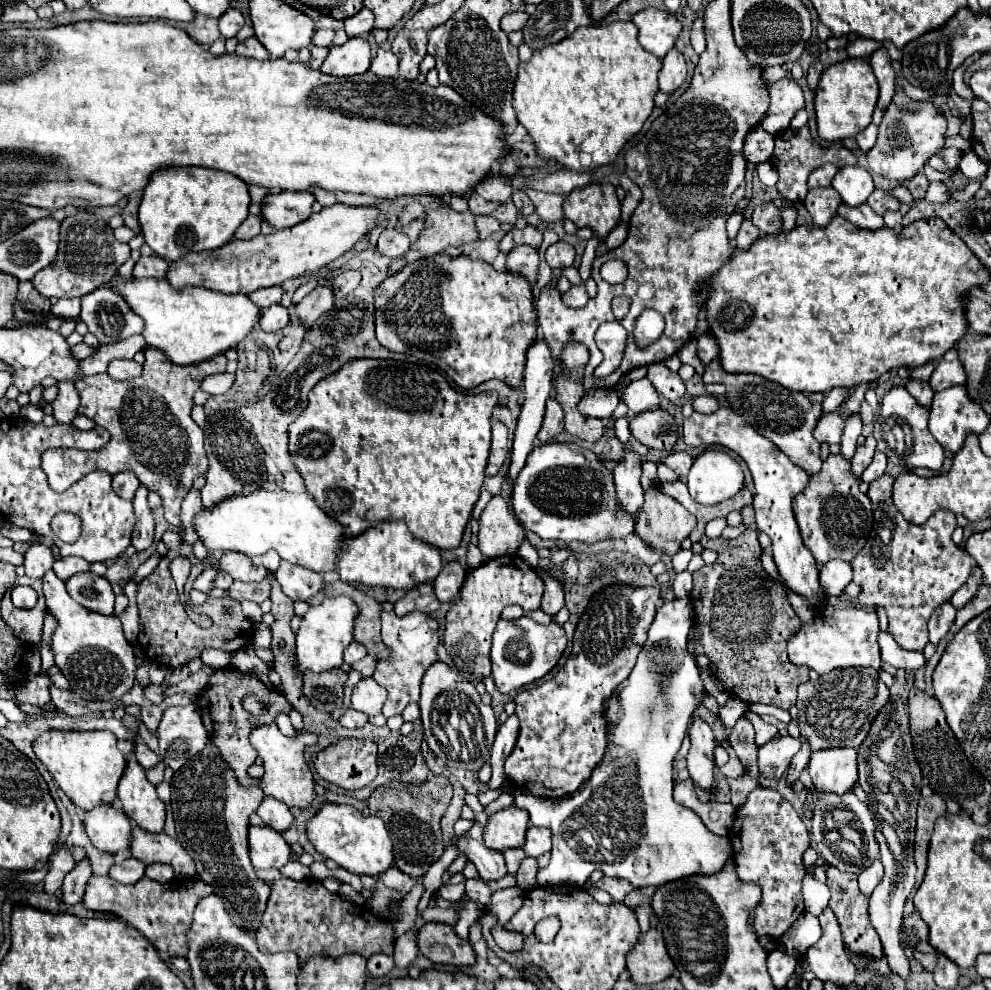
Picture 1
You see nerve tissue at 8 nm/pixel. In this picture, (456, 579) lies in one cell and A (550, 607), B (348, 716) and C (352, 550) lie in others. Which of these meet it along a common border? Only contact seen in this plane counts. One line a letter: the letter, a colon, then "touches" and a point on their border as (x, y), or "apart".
A: apart
B: apart
C: touches (438, 573)

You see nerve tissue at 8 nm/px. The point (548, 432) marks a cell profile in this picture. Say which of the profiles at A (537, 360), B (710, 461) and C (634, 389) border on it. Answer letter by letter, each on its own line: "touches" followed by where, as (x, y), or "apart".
A: touches (542, 418)
B: apart
C: apart

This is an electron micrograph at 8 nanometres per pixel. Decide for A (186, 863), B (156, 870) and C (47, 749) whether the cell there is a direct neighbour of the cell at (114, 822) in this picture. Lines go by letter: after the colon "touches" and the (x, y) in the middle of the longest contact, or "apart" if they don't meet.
A: touches (131, 838)
B: apart
C: touches (99, 805)

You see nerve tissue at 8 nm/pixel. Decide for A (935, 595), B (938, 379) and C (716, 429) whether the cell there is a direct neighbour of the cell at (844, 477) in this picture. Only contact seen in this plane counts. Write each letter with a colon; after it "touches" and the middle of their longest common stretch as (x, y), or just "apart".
A: touches (869, 535)
B: apart
C: touches (798, 524)

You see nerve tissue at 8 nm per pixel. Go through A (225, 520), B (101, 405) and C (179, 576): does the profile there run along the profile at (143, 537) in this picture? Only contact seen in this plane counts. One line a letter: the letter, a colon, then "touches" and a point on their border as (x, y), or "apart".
A: apart
B: touches (145, 486)
C: apart

